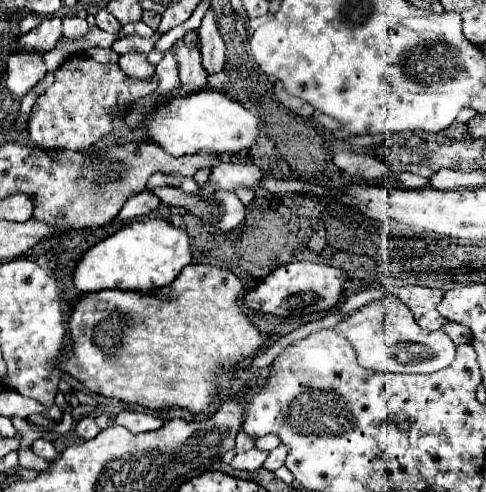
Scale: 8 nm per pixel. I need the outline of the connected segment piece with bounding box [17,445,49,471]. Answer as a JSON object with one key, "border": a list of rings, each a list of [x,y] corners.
{"border":[[[21,445],[17,449],[17,453],[19,453],[19,467],[27,467],[27,469],[35,469],[35,471],[45,471],[49,467],[49,461],[37,457],[31,447]]]}

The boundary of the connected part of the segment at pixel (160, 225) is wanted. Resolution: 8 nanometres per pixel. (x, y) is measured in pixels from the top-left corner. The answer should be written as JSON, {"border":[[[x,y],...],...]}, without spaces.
{"border":[[[165,219],[135,221],[121,227],[111,237],[93,245],[77,263],[75,287],[83,293],[97,293],[103,289],[137,291],[155,295],[161,287],[173,283],[173,279],[193,261],[189,235],[183,229],[175,229]]]}

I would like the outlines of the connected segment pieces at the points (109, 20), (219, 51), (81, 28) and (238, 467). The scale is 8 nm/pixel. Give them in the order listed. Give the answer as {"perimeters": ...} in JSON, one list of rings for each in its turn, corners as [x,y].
{"perimeters":[[[[99,7],[97,11],[97,27],[101,27],[103,31],[109,31],[109,33],[117,33],[119,31],[119,21],[115,17],[111,17],[111,13],[105,9],[105,7]]],[[[213,7],[207,9],[205,17],[203,17],[203,23],[199,27],[199,37],[201,37],[201,57],[203,57],[203,69],[207,75],[215,75],[219,71],[223,71],[223,65],[225,65],[225,41],[221,37],[221,31],[219,31],[219,25],[217,25],[219,17],[215,13]]],[[[65,17],[63,19],[63,35],[67,39],[83,39],[89,31],[89,25],[85,19],[79,17]]],[[[251,449],[247,453],[239,453],[233,457],[231,461],[231,467],[235,471],[257,471],[263,461],[267,459],[267,451],[257,451],[257,449]]]]}

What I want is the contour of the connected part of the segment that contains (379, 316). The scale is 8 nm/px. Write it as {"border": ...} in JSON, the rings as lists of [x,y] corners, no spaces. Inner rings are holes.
{"border":[[[373,301],[357,309],[347,321],[335,325],[335,329],[349,339],[357,351],[357,361],[369,371],[381,373],[435,373],[443,367],[449,367],[455,359],[455,343],[451,337],[437,329],[421,329],[413,313],[403,303],[393,301]]]}

